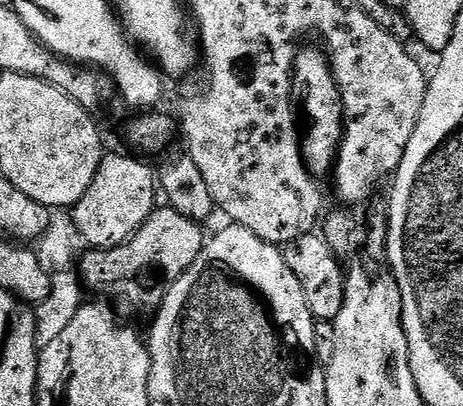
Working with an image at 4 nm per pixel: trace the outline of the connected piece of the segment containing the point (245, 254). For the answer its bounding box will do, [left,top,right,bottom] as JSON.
[229,227,317,349]

